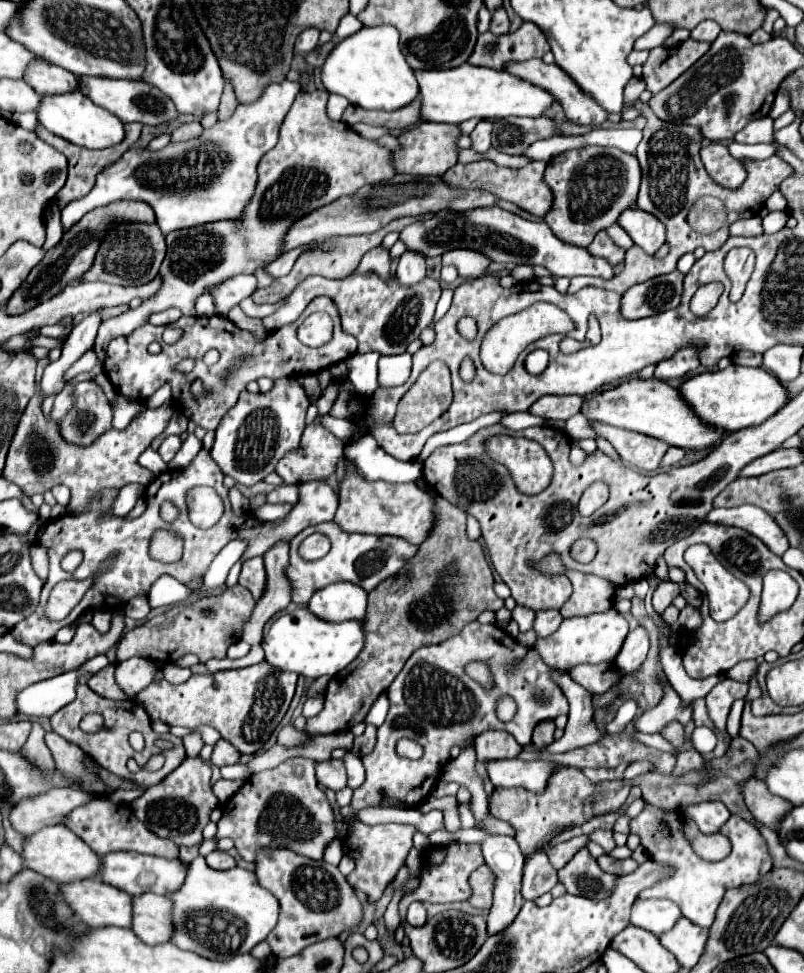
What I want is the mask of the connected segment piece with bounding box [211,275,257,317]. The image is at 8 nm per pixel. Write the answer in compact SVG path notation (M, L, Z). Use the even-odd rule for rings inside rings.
M235 275L221 285L211 289L211 295L215 297L215 307L217 315L227 317L227 311L241 303L245 297L249 297L257 289L257 279L255 275Z

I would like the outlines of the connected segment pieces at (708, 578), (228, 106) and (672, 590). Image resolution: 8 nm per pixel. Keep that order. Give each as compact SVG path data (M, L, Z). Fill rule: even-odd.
M693 545L693 571L705 585L711 617L715 621L727 621L743 609L743 603L747 603L749 587L725 569L711 555L711 549L707 549L707 553L699 553L699 547L703 545Z
M225 83L225 91L223 91L221 105L219 105L219 113L217 113L219 121L229 119L229 115L233 115L233 111L235 111L235 107L237 107L237 105L239 105L239 103L237 103L237 99L235 99L235 95L233 95L231 85L229 85L229 83Z
M663 581L653 593L653 609L657 613L663 613L673 603L673 599L677 595L679 595L679 587L675 583L671 583L671 581Z

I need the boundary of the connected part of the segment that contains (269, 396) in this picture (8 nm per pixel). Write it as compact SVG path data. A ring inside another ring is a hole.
M277 379L273 389L265 395L243 391L237 405L223 417L215 431L211 449L213 461L219 469L241 485L255 485L275 471L279 459L299 445L305 429L305 409L309 399L297 379Z

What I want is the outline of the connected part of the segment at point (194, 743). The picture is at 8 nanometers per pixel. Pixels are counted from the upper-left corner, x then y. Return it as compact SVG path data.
M189 733L189 735L183 737L183 745L187 749L187 755L195 757L195 755L199 755L199 751L203 747L203 739L201 739L199 733Z

